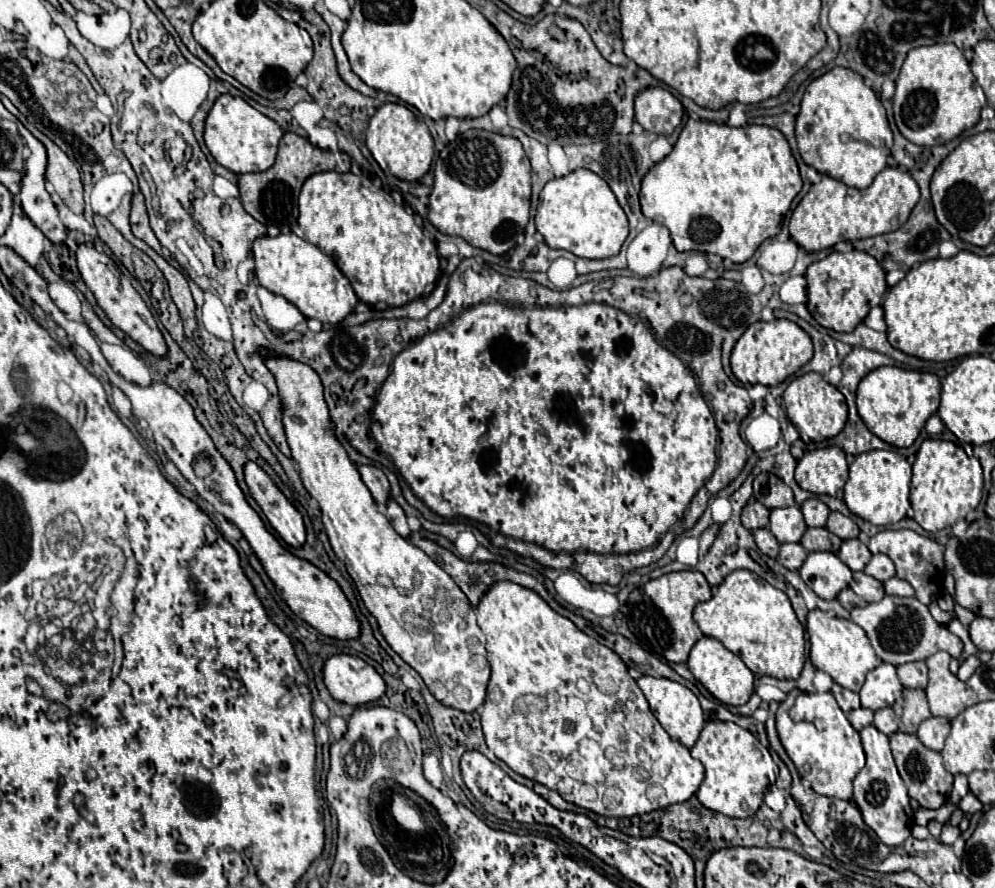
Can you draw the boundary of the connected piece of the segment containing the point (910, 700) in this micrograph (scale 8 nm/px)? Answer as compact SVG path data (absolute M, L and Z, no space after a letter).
M905 689L903 696L893 704L892 708L897 715L900 715L907 733L915 733L919 723L931 717L923 689Z

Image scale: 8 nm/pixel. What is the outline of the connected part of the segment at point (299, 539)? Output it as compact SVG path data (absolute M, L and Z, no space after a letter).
M253 461L245 465L245 483L265 513L269 525L275 533L293 549L303 547L305 543L305 525L301 513L287 501L287 497L277 489L271 477L257 467Z

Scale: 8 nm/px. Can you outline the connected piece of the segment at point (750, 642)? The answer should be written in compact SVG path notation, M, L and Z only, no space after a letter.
M745 569L729 573L725 581L715 589L713 597L695 607L693 619L701 627L703 635L719 639L731 653L739 655L753 673L769 675L775 679L797 679L797 675L801 675L801 667L805 663L805 627L797 621L789 597L783 591L771 587L759 575Z

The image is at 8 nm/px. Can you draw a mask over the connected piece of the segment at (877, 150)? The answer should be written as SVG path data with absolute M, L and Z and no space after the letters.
M833 67L831 71L827 71L825 75L809 83L809 87L805 89L803 101L801 101L801 111L797 115L795 135L797 135L801 159L807 165L855 189L867 189L873 183L875 175L885 169L887 157L893 145L893 135L891 135L885 108L881 105L881 101L877 99L873 89L865 85L861 75L857 75L851 69L843 69L843 67Z

